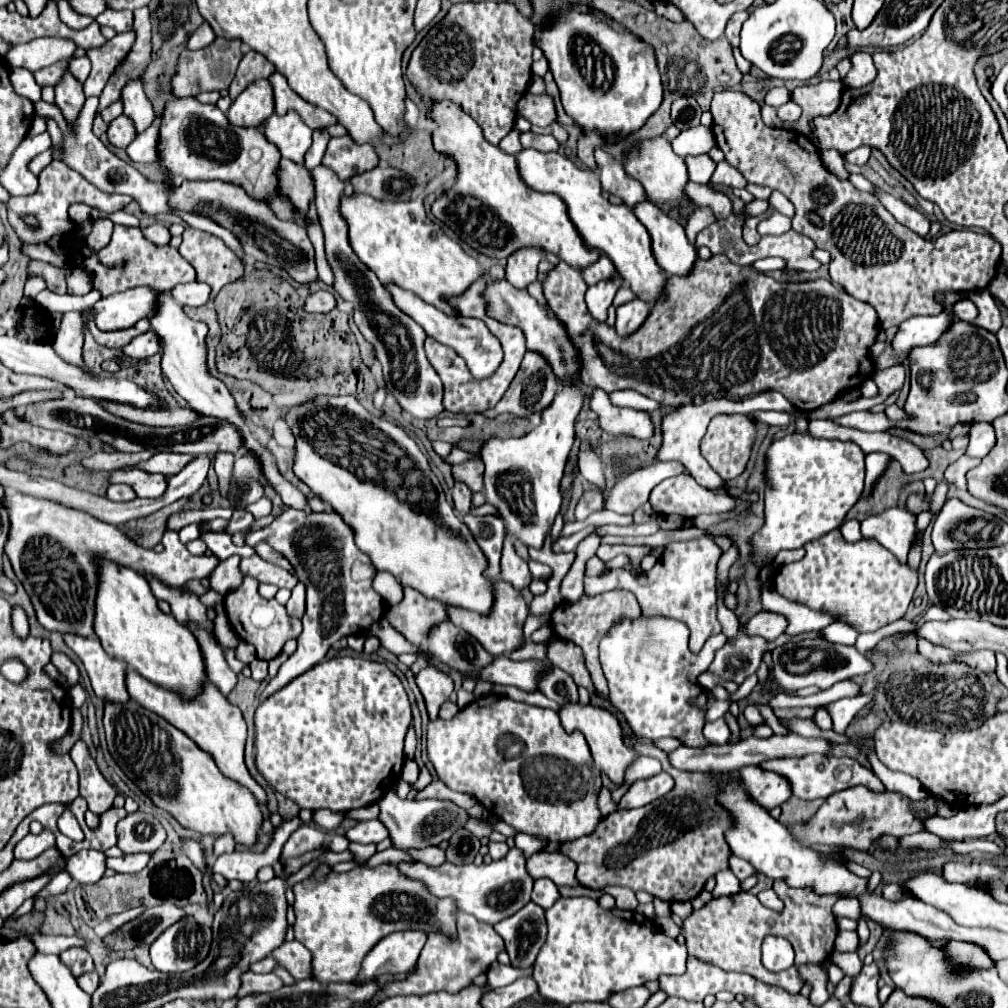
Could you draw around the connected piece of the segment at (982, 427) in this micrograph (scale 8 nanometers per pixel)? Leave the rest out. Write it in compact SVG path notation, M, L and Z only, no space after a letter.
M988 422L972 424L972 436L968 444L968 456L978 456L982 458L992 446L994 446L994 428Z

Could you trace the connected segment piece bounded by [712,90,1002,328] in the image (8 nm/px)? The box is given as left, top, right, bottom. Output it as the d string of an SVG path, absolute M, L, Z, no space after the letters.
M720 90L714 94L712 98L712 116L714 116L714 122L712 122L712 132L714 132L714 138L716 138L716 146L724 152L726 156L726 162L732 164L734 168L738 168L742 172L742 176L748 180L748 182L754 182L754 184L762 184L762 186L768 186L772 190L780 190L792 204L794 204L794 218L792 218L792 228L808 238L814 240L814 244L818 248L824 248L830 252L832 256L832 264L830 264L830 278L834 284L842 286L850 296L854 296L856 300L864 300L868 304L872 304L878 312L878 318L880 318L880 324L884 328L890 328L890 326L898 326L900 322L904 322L906 318L910 316L916 316L916 314L924 314L924 316L936 316L940 312L944 312L944 306L936 300L936 294L946 294L946 292L958 292L958 294L968 294L968 292L974 292L974 290L984 290L988 288L990 280L998 273L998 265L1000 264L1000 254L1002 254L1002 246L1000 242L990 236L990 234L978 234L978 232L972 232L972 230L952 230L948 234L942 234L938 238L922 238L918 236L916 232L912 232L910 228L898 224L894 220L894 216L868 192L862 192L858 188L854 188L848 180L838 180L834 178L834 174L830 174L828 170L824 170L822 162L820 162L820 156L818 156L818 148L812 144L810 138L806 138L804 134L800 132L794 132L794 130L782 130L782 128L770 128L762 122L760 118L760 104L756 100L752 100L750 96L746 96L744 92L736 92L736 90Z

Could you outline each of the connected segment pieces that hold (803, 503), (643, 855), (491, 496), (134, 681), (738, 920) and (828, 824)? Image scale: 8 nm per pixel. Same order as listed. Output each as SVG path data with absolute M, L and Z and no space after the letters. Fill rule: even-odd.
M802 415L796 423L796 430L782 440L772 442L764 458L764 524L750 538L750 560L758 568L774 564L774 558L784 548L802 548L806 542L820 538L822 534L838 528L846 512L858 502L864 488L864 452L854 442L822 440L806 434L810 421Z
M552 640L548 646L548 660L566 670L578 686L590 692L592 706L610 710L618 718L626 736L632 740L634 750L640 756L658 758L664 772L668 772L676 782L674 790L660 800L634 810L616 810L604 816L592 834L564 842L562 852L578 866L576 878L582 886L592 890L622 886L634 892L644 890L666 902L696 898L710 878L730 868L732 850L726 842L726 832L732 828L734 816L718 802L720 788L716 786L716 778L708 772L682 772L672 768L664 750L660 750L652 740L638 736L626 722L624 714L612 706L606 696L600 696L594 690L590 672L584 664L584 654L578 644L570 640Z
M576 346L574 352L578 370L576 374L564 376L560 380L560 388L552 404L542 410L540 426L532 428L522 438L506 438L506 440L494 438L480 450L482 460L486 464L484 472L486 502L498 508L500 516L506 522L506 530L516 540L522 540L528 548L540 550L544 546L544 540L550 534L554 518L560 510L562 496L558 486L564 476L566 456L574 444L574 422L586 400L586 392L582 388L584 362Z
M128 670L126 672L126 688L132 700L136 700L140 706L144 706L150 712L160 714L162 718L166 718L172 726L176 726L178 730L182 730L188 738L192 738L204 752L212 754L218 770L238 782L240 786L248 788L256 800L260 802L260 806L266 806L266 794L260 788L260 784L250 776L246 764L244 764L244 742L246 742L246 722L242 718L242 712L238 706L230 704L226 700L224 694L220 694L220 690L216 690L216 686L212 686L212 682L206 682L204 692L192 700L184 700L178 694L164 690L160 686L154 686L152 682L148 682L146 678L142 678L138 672Z
M775 880L773 890L784 902L782 912L774 912L764 908L760 900L750 892L738 892L732 896L712 898L700 910L694 910L690 918L684 920L684 938L688 952L704 962L712 962L722 970L744 972L766 984L780 986L790 994L798 994L802 982L796 974L796 966L800 962L820 962L820 958L828 958L834 952L834 938L838 932L836 918L832 914L832 906L836 904L836 894L816 894L812 888L790 888L783 880ZM766 936L782 936L786 938L794 952L796 962L792 968L782 972L770 972L764 968L760 960L760 948Z
M854 786L826 798L826 802L808 822L790 824L786 826L786 830L804 847L822 842L822 844L838 844L838 846L850 846L854 850L868 851L870 844L878 836L888 834L901 838L926 830L924 822L918 818L920 812L926 812L928 816L936 816L936 800L932 796L924 800L910 800L900 792L890 792L890 790L874 792L866 786Z

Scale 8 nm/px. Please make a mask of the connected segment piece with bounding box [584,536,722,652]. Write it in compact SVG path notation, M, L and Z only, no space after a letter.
M706 536L688 540L688 542L674 542L668 544L660 560L650 572L640 572L633 575L626 568L608 570L600 576L586 576L584 578L584 594L596 596L606 590L622 589L632 592L642 608L644 618L674 618L688 626L690 630L690 650L700 652L704 642L720 632L720 624L716 620L716 562L722 550Z

